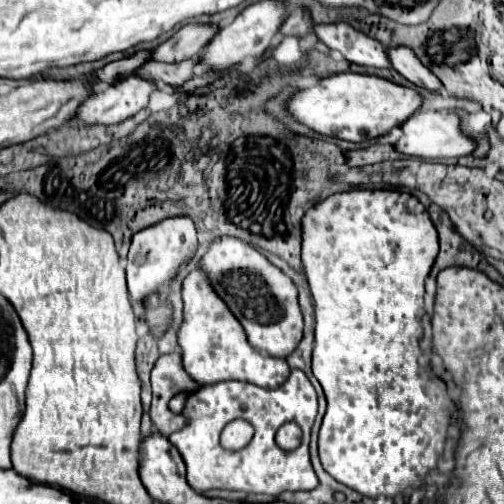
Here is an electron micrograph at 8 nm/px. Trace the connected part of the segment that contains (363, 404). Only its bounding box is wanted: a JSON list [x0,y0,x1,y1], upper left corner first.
[303,189,453,499]

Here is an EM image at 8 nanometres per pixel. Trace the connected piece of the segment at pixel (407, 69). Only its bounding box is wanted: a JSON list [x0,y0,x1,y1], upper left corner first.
[387,45,441,91]

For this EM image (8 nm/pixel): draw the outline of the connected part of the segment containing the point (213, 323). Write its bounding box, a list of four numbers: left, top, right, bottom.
[179,269,291,389]

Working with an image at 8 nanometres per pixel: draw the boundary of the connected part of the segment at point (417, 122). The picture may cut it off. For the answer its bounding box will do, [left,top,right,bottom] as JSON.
[395,111,477,159]

